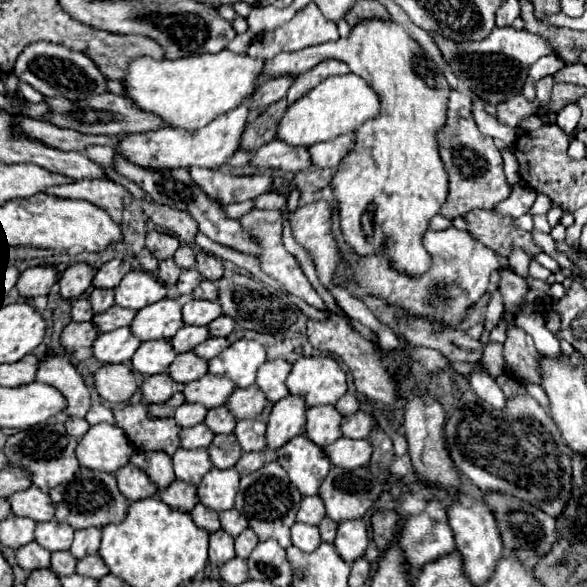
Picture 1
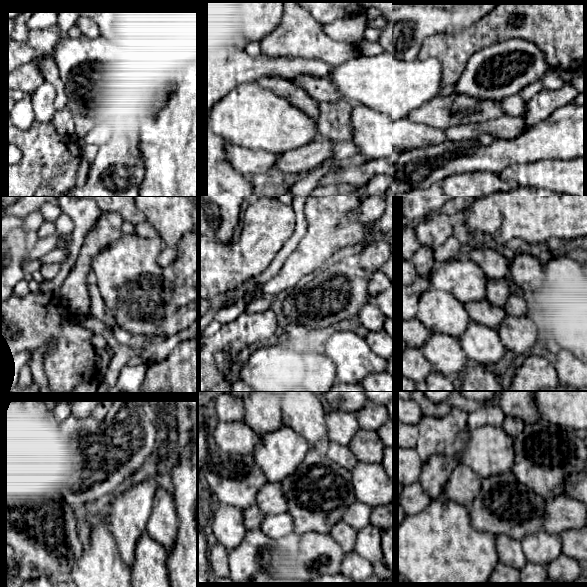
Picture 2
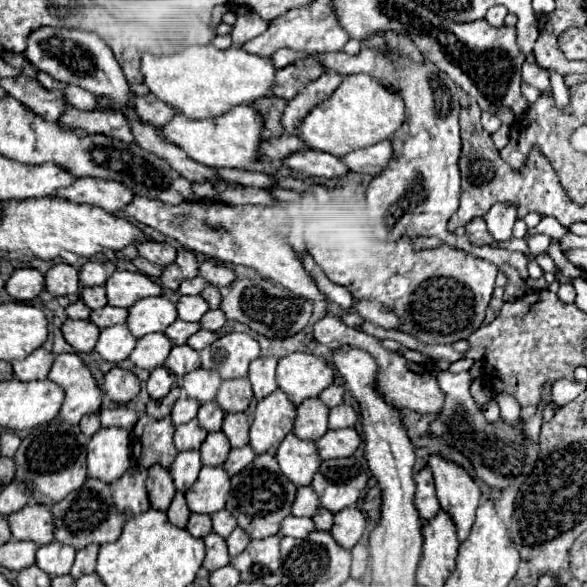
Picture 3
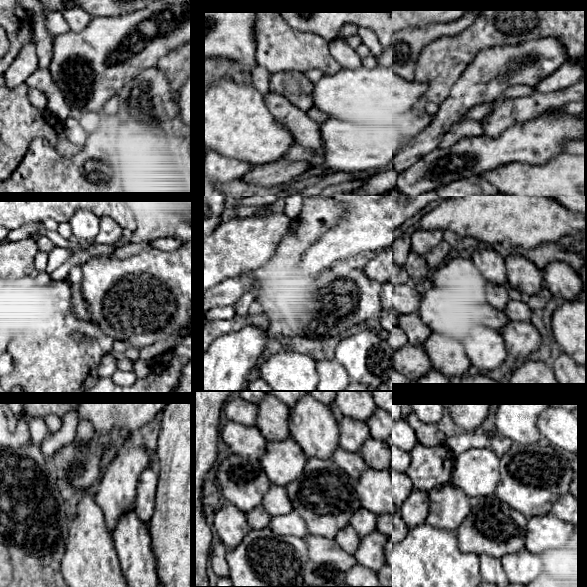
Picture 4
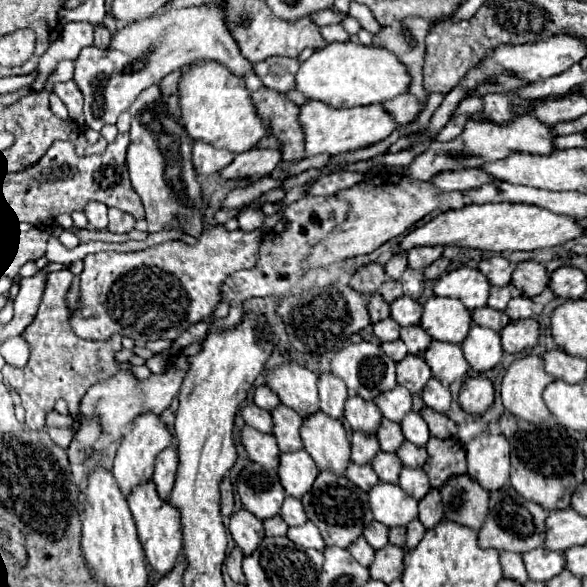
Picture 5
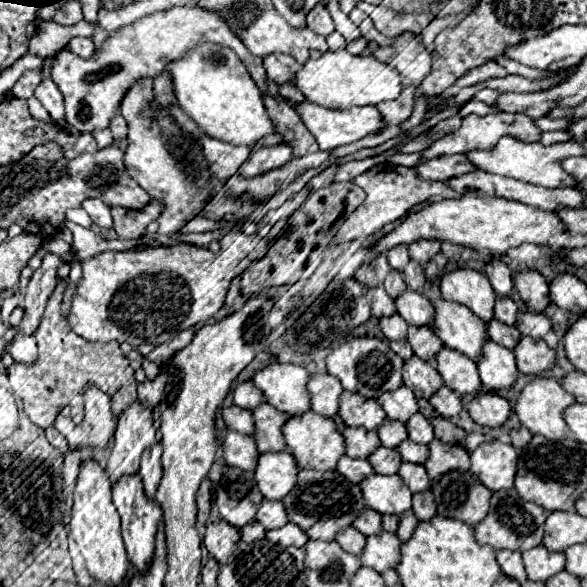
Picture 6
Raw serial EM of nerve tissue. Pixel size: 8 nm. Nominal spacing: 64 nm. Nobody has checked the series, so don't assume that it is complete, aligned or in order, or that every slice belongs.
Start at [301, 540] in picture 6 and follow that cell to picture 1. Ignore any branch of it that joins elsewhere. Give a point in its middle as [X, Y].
[307, 538]

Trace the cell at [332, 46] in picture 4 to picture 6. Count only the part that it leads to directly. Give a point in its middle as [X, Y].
[336, 41]

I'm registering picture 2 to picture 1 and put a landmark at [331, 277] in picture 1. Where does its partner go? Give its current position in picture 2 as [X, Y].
[252, 270]

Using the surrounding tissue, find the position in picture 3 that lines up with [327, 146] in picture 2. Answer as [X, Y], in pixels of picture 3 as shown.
[277, 153]

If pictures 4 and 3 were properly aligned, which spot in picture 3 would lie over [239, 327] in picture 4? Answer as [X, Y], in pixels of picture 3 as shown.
[347, 336]

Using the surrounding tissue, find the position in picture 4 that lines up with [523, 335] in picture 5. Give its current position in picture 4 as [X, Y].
[530, 343]

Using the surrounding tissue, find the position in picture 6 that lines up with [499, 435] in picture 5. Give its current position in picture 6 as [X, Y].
[504, 444]

